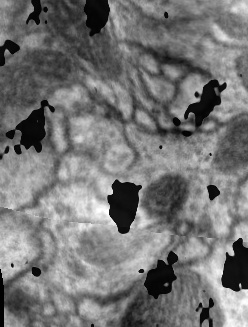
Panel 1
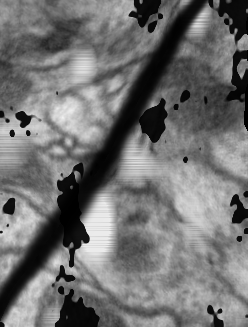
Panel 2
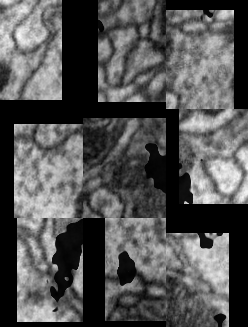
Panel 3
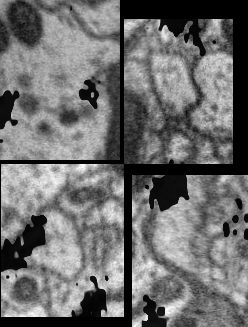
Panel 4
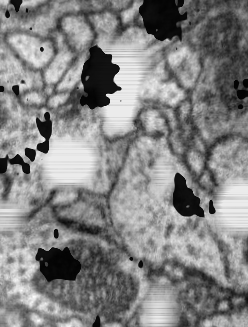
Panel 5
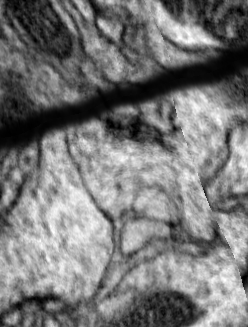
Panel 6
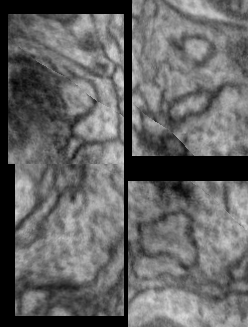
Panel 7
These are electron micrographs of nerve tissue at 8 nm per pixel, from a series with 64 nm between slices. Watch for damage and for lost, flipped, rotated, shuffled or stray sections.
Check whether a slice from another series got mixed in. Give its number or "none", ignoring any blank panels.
4

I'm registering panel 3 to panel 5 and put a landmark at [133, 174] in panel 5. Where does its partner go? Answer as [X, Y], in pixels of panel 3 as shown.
[44, 79]

